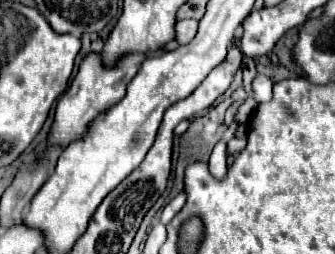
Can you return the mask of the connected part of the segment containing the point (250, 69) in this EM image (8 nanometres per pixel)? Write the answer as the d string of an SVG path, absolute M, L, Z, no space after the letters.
M244 58L244 88L246 88L248 96L250 96L250 82L252 82L254 76L256 76L256 64L254 64L254 60Z

